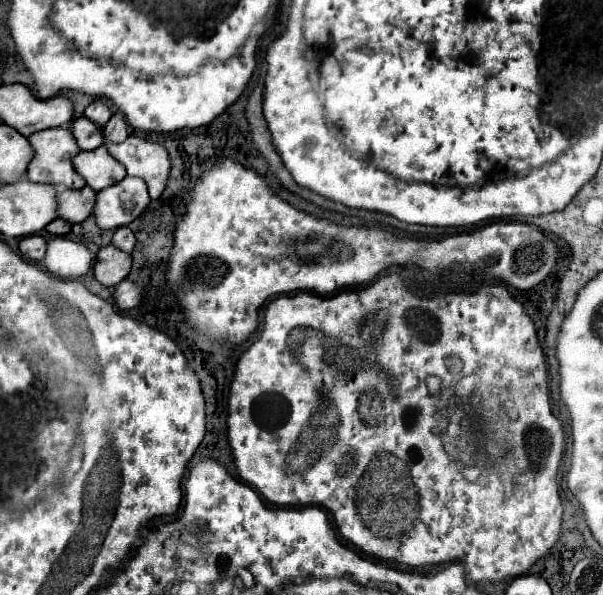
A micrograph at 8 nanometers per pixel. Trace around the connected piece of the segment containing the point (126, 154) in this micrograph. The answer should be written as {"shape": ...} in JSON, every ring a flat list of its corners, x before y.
{"shape":[[129,135,123,143,109,143,107,149,125,165,127,175,145,179,151,199,159,199,171,171,171,159,163,145]]}

